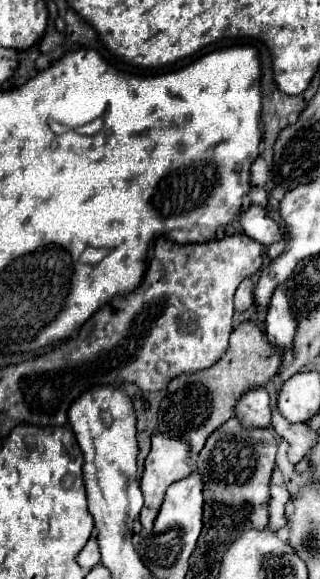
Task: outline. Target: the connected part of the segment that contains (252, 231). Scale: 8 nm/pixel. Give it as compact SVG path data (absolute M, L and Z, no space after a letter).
M255 203L249 205L245 211L241 211L239 223L247 237L251 237L253 241L265 247L277 243L283 237L279 231L279 225L267 215L267 211L261 205L255 205Z

